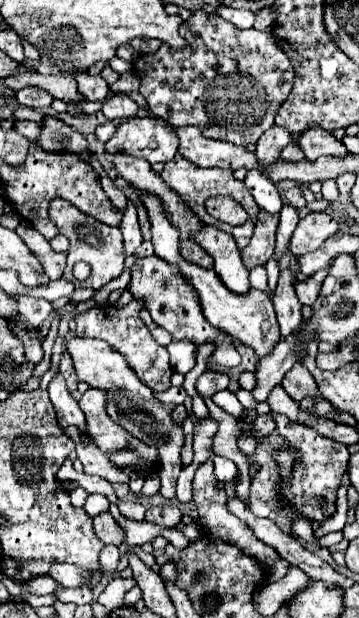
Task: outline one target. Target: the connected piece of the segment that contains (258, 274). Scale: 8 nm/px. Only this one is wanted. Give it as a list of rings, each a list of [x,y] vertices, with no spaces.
[[[257,266],[257,268],[251,270],[251,286],[257,288],[257,290],[267,292],[269,296],[273,296],[271,288],[267,286],[267,272],[265,272],[265,266]]]

